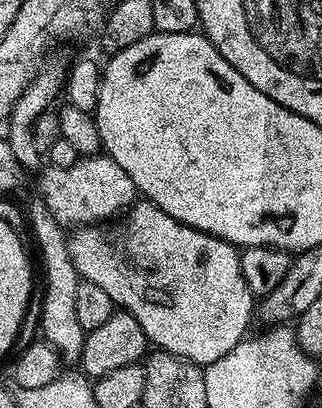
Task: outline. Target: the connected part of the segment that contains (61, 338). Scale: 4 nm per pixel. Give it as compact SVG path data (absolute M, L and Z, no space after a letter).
M40 239L35 243L36 250L41 251L41 263L45 266L45 296L41 299L41 331L44 342L50 343L66 364L76 364L81 358L83 341L87 332L75 314L75 293L81 279L71 261L69 241L61 239Z

